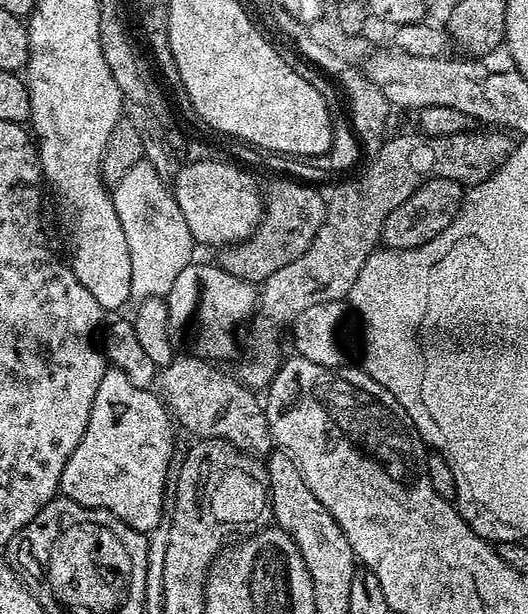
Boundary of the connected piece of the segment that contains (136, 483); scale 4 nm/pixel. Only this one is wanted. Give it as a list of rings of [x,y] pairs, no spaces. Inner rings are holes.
[[[108,370],[97,386],[89,426],[65,462],[59,492],[81,506],[109,510],[133,530],[151,534],[165,520],[163,500],[171,458],[177,451],[175,432],[167,405],[151,388],[129,382],[124,372]]]

